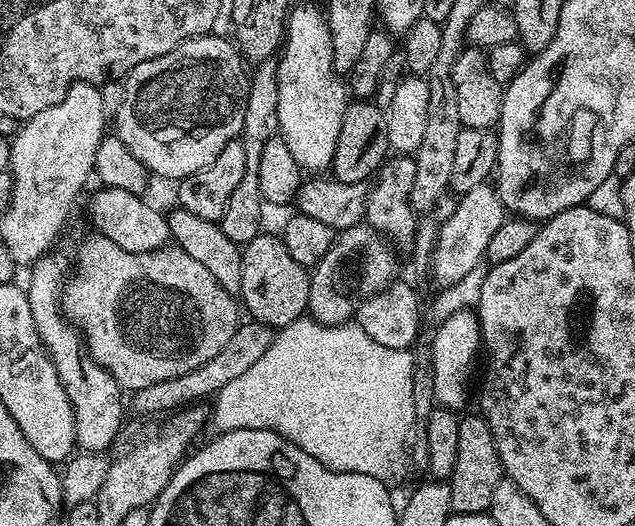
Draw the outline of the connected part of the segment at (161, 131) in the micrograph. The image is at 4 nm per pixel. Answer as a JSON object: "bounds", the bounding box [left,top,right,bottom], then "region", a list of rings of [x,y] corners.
{"bounds":[114,33,250,181],"region":[[[211,33],[187,39],[162,57],[134,65],[132,72],[123,80],[124,100],[114,113],[115,135],[153,176],[179,181],[206,169],[243,129],[250,84],[250,75],[244,72],[244,67],[245,60],[235,42]]]}

